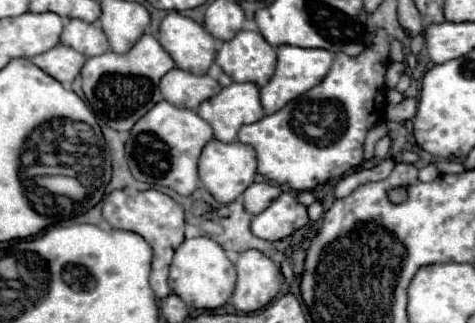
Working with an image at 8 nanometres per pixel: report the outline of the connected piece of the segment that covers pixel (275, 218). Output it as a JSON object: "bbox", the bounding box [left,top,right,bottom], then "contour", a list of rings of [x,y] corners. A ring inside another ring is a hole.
{"bbox":[252,193,308,241],"contour":[[[282,193],[268,209],[252,217],[252,233],[260,239],[276,241],[288,237],[298,227],[306,227],[308,223],[306,207],[300,205],[294,195]]]}

